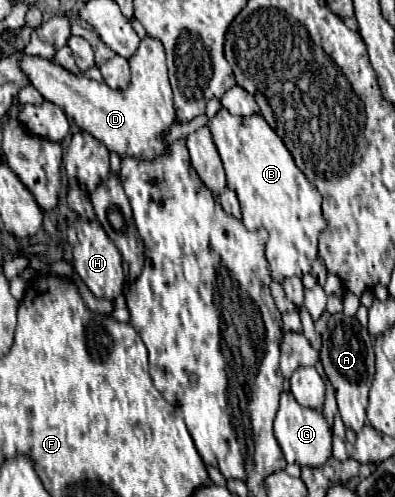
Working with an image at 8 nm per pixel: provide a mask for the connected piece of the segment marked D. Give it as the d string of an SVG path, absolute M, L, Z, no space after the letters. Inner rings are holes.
M155 37L141 39L137 51L129 57L131 65L131 85L123 91L115 91L101 85L85 75L73 75L59 67L55 61L41 57L23 57L21 69L29 75L33 87L51 103L61 107L69 119L87 133L95 135L109 151L123 155L139 155L143 159L153 159L161 155L167 145L163 143L163 133L175 123L173 93L167 77L165 49Z

